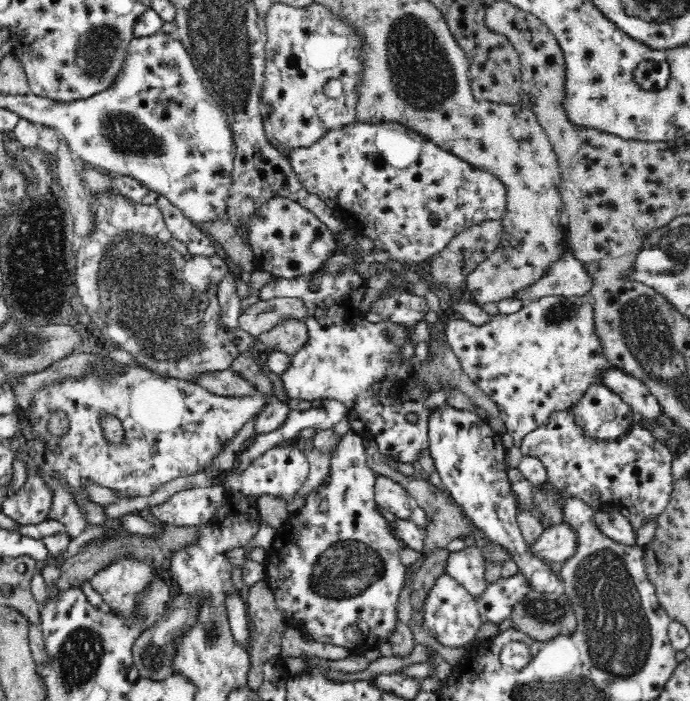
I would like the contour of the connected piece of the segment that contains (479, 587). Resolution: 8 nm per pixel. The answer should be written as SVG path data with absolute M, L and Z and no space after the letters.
M469 544L461 551L450 552L445 568L447 568L450 576L453 576L462 586L465 586L470 591L470 594L480 598L490 584L486 578L486 563L482 545L479 544L474 547Z

